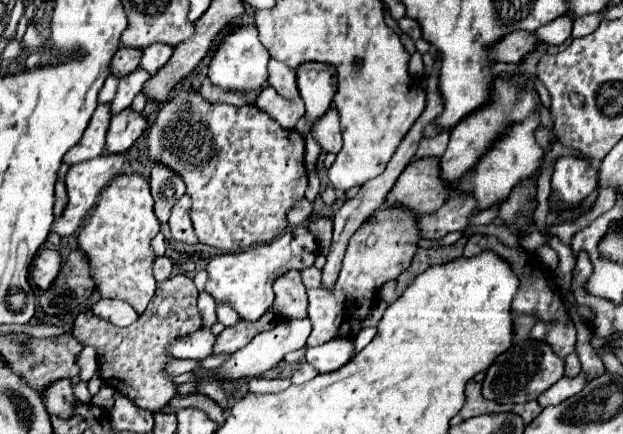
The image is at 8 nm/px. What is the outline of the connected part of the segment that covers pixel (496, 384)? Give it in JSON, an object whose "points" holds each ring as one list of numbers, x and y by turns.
{"points":[[524,340,512,344,508,352,502,352,498,360,492,362,492,366,486,370,486,376,482,380,482,396,498,404,520,404,520,402,536,400,562,376,564,376,564,360,556,356,546,342]]}

